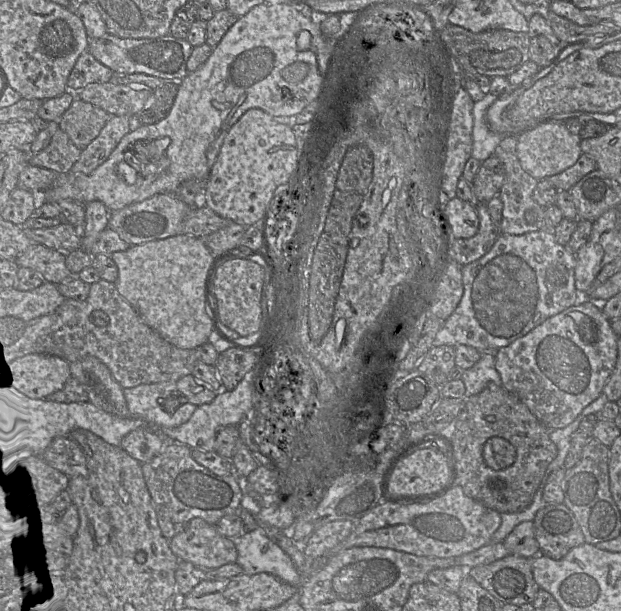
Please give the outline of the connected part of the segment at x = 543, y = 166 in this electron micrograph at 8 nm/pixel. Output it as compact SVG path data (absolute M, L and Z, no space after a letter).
M565 121L541 123L517 136L517 156L524 171L539 181L574 165L582 154L579 141L579 136L568 131Z

